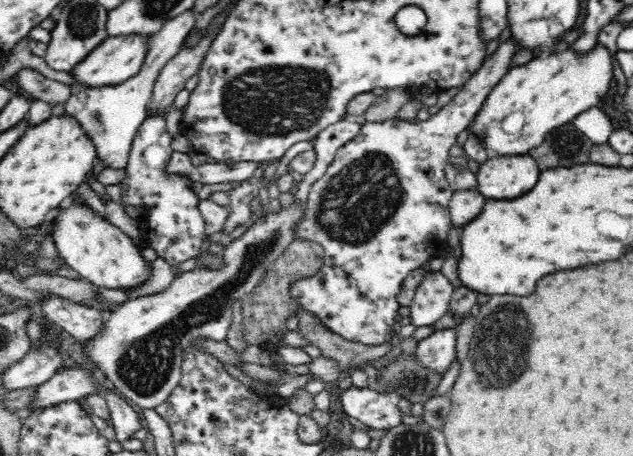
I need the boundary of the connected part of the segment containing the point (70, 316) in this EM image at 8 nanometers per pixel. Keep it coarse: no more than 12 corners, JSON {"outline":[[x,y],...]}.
{"outline":[[53,293],[40,297],[41,312],[80,343],[102,329],[97,307]]}

